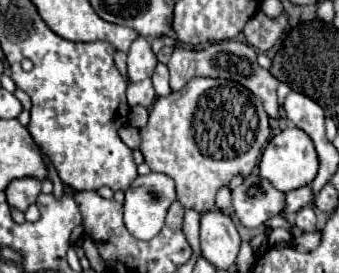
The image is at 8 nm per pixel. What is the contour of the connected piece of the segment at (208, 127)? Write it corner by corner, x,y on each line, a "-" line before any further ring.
192,78
180,92
158,98
150,110
148,124
140,130
140,152
154,172
162,172
176,182
178,202
184,208
206,214
214,208
216,192
234,176
248,176
260,162
260,156
272,136
262,102
242,84
222,78

